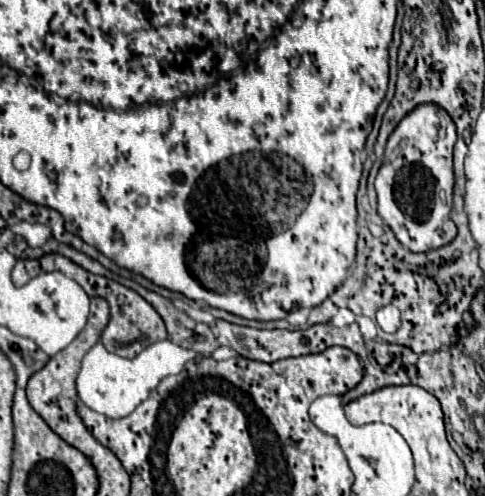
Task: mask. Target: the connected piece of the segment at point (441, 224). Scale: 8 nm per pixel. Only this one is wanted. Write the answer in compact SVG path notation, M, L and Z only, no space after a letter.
M434 104L412 110L388 138L384 162L376 176L378 214L410 252L430 252L458 236L458 228L450 218L454 194L452 150L456 140L452 118Z

